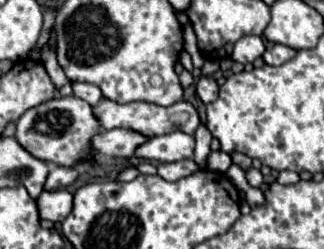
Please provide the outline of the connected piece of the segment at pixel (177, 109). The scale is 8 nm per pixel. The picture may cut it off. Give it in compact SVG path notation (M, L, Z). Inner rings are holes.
M104 99L98 105L94 105L92 111L94 111L94 117L98 119L102 129L130 129L130 131L136 131L136 133L140 133L144 137L166 135L166 133L172 133L176 129L184 131L188 135L194 135L194 131L200 125L198 111L194 109L192 103L188 103L184 99L176 101L174 105L168 105L168 107L162 107L162 105L156 105L156 103L144 103L144 101L134 101L134 103L120 105L116 101Z

